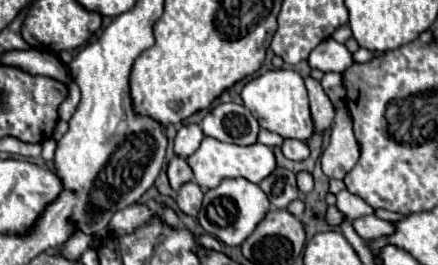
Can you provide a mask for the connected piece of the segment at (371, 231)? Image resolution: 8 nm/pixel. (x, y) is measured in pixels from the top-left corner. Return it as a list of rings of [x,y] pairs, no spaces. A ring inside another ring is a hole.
[[[361,216],[353,222],[353,226],[355,226],[357,234],[367,242],[377,240],[381,236],[391,236],[395,232],[395,224],[381,220],[379,216]]]

